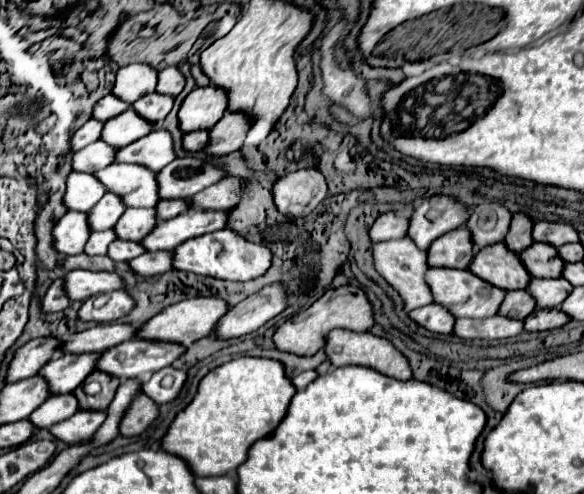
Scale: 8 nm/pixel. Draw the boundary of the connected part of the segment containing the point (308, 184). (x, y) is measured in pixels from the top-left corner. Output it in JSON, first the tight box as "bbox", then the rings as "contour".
{"bbox":[273,168,327,218],"contour":[[[305,168],[279,178],[273,184],[273,204],[281,214],[303,218],[327,198],[327,184],[319,170]]]}

